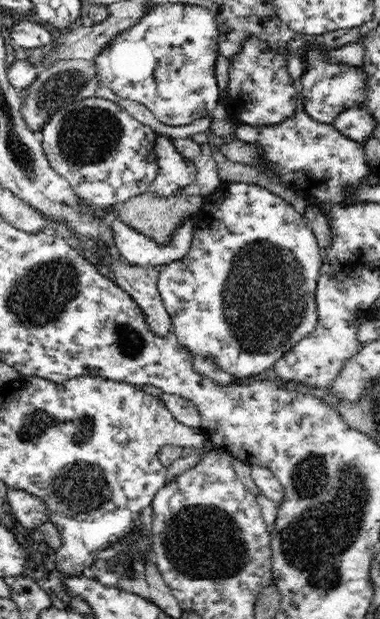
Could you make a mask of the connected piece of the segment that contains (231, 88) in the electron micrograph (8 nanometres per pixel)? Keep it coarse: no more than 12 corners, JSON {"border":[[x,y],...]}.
{"border":[[248,38],[229,59],[227,117],[280,123],[299,86],[286,56]]}

